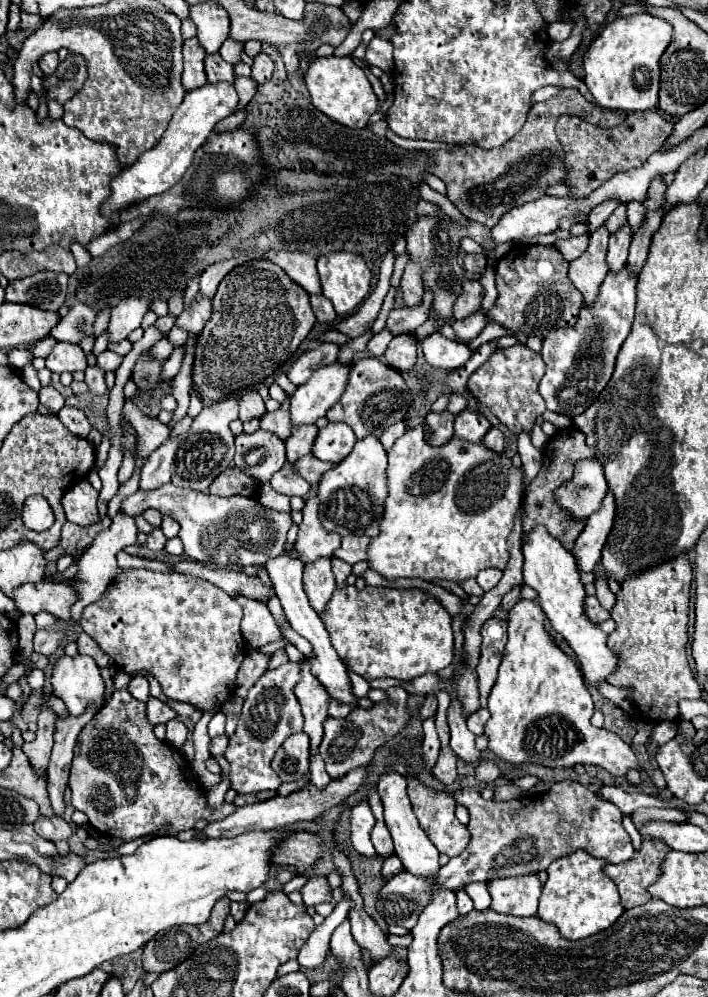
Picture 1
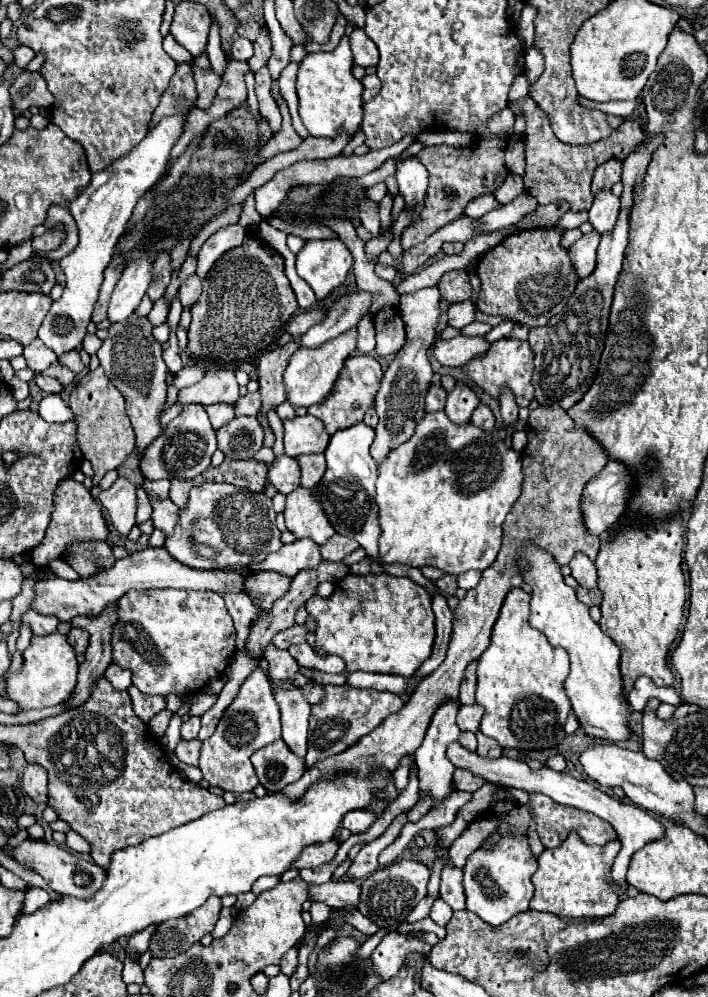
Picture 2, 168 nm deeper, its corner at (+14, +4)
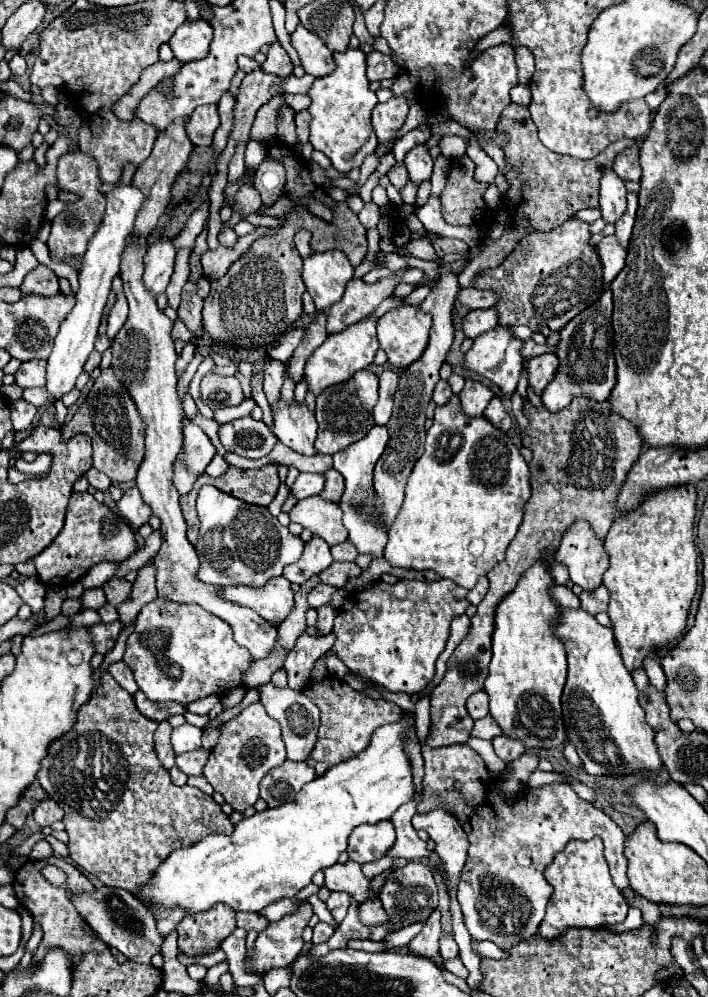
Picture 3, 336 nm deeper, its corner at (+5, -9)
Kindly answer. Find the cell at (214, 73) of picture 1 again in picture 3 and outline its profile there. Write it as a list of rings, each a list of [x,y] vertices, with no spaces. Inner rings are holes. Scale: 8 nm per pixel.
[[[197,107],[197,111],[191,115],[189,123],[185,125],[187,137],[195,147],[207,147],[211,145],[213,133],[219,127],[219,115],[217,115],[217,107]]]

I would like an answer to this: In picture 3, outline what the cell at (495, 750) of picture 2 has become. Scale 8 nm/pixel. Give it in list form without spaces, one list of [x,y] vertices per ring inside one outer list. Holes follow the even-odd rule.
[[[497,737],[493,739],[493,747],[495,747],[495,753],[505,761],[505,763],[511,763],[515,761],[521,753],[525,753],[525,747],[519,739],[513,739],[513,737]]]

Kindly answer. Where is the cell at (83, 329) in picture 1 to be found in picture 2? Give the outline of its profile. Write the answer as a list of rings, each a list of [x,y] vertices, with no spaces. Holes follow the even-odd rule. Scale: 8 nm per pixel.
[[[194,104],[190,108],[178,108],[174,116],[162,118],[146,134],[146,138],[138,146],[132,148],[130,154],[126,154],[124,158],[118,158],[108,168],[94,172],[92,182],[86,186],[86,190],[74,202],[70,202],[72,216],[80,230],[78,232],[80,242],[76,250],[72,250],[66,258],[60,260],[60,266],[66,274],[66,288],[64,288],[62,298],[52,304],[48,316],[44,318],[38,330],[40,340],[48,348],[52,348],[58,356],[82,346],[82,340],[86,336],[86,326],[90,322],[92,308],[94,308],[94,302],[98,298],[98,290],[102,284],[102,272],[112,260],[114,246],[120,234],[126,230],[126,222],[130,220],[136,202],[164,176],[168,160],[170,160],[170,152],[176,146],[178,138],[184,134],[184,124],[192,108]]]

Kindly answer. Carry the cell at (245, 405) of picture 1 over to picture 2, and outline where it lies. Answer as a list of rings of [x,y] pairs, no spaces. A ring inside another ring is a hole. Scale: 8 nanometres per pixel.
[[[218,370],[218,372],[206,372],[206,376],[196,382],[194,386],[182,388],[178,392],[176,404],[236,404],[240,398],[238,382],[234,378],[234,370]]]

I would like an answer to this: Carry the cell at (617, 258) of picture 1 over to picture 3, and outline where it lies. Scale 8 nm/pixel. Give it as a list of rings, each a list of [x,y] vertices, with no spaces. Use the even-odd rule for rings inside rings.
[[[607,171],[601,177],[601,195],[599,195],[601,213],[603,213],[605,221],[615,223],[623,215],[625,195],[627,195],[627,189],[625,189],[623,181],[619,179],[619,175],[615,171]]]

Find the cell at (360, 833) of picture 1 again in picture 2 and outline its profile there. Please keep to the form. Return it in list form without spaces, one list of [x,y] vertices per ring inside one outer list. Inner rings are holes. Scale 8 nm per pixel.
[[[352,810],[344,816],[342,820],[342,826],[348,828],[352,834],[358,834],[358,832],[364,832],[370,824],[374,824],[376,816],[372,812],[364,812],[364,810]]]

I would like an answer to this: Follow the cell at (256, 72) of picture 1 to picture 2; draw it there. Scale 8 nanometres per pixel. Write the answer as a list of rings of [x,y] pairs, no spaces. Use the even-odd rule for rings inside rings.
[[[262,32],[260,38],[254,42],[254,56],[248,60],[250,70],[256,72],[256,70],[260,70],[262,66],[266,66],[268,58],[270,58],[270,52],[272,52],[272,42],[270,42],[268,34]]]

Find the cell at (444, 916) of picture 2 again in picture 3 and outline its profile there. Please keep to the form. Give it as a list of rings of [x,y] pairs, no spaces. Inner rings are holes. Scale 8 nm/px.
[[[447,935],[441,937],[441,949],[439,949],[439,951],[441,951],[443,961],[459,957],[459,951],[457,951],[457,943],[455,943],[455,939],[453,939],[453,937],[447,937]]]

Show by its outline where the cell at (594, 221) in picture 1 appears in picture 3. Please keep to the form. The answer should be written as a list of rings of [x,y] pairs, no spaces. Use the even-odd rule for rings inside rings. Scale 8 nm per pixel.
[[[639,145],[627,147],[623,149],[613,165],[613,171],[621,177],[621,179],[631,179],[631,181],[639,181],[641,177],[641,165],[639,165]]]

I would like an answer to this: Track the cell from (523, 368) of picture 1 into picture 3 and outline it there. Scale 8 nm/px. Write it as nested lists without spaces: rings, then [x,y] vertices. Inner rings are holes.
[[[545,353],[529,361],[529,385],[537,395],[541,395],[541,391],[553,381],[557,367],[559,367],[559,359],[555,353]]]

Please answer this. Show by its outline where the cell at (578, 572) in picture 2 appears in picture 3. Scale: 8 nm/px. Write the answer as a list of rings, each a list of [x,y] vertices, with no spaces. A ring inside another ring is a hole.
[[[577,519],[563,535],[555,553],[557,561],[569,569],[569,577],[585,591],[593,591],[601,585],[601,577],[609,567],[609,555],[603,541],[585,519]]]

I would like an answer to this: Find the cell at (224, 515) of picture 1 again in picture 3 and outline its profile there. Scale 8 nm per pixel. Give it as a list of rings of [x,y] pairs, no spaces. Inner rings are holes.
[[[205,485],[197,497],[197,513],[201,519],[201,531],[197,541],[197,555],[201,559],[201,581],[213,581],[217,585],[249,585],[249,587],[263,587],[269,579],[283,575],[283,567],[295,563],[303,553],[301,537],[293,535],[287,527],[283,527],[277,517],[273,517],[265,507],[253,507],[241,503],[237,497],[229,497],[227,493],[219,491],[213,485]]]

